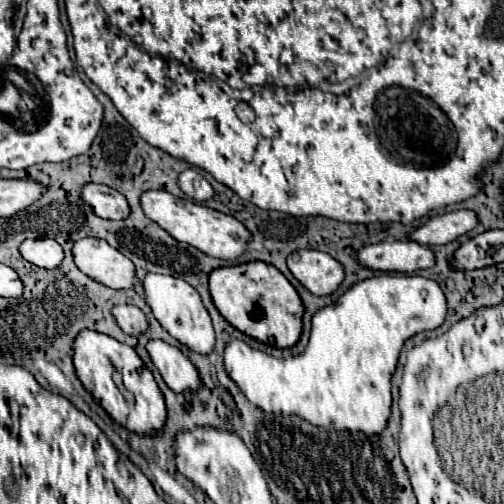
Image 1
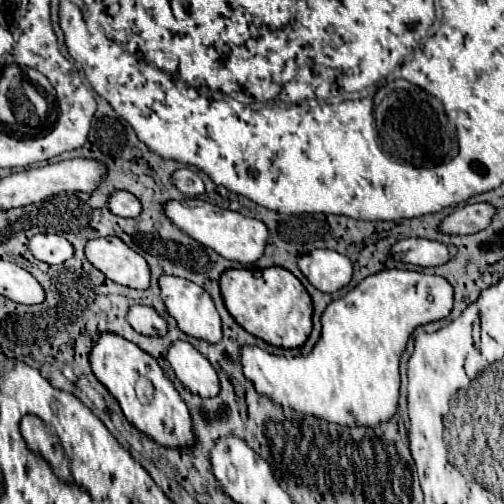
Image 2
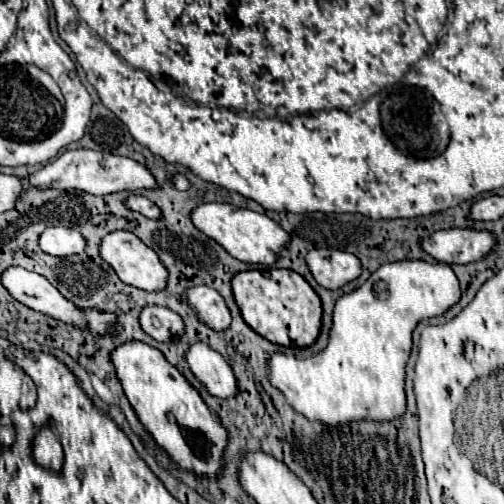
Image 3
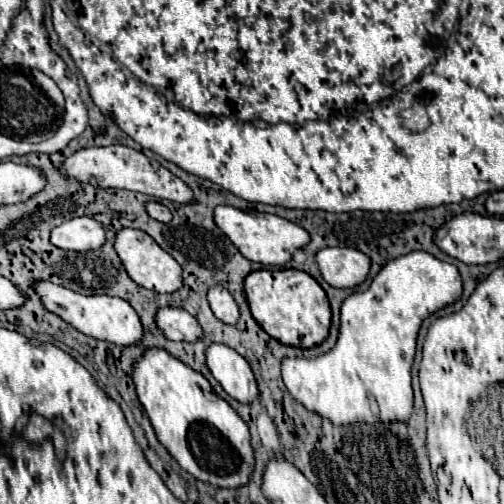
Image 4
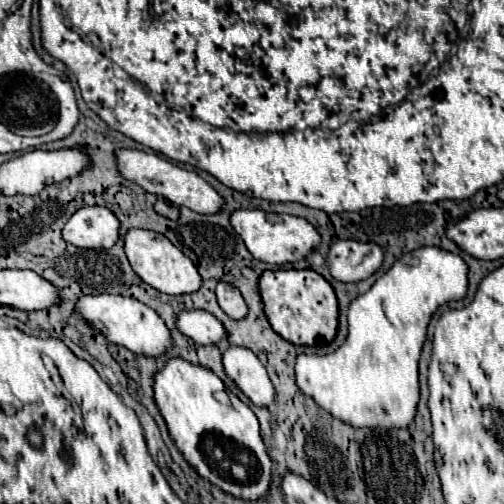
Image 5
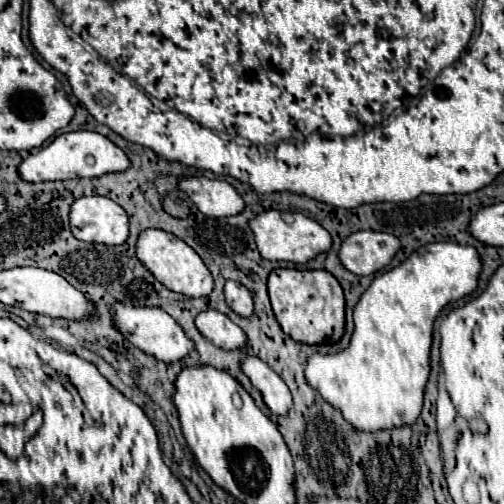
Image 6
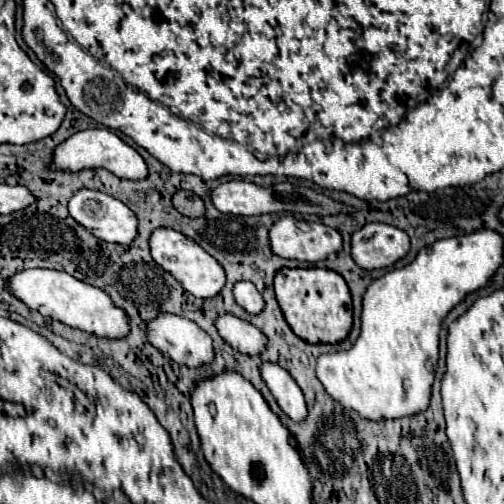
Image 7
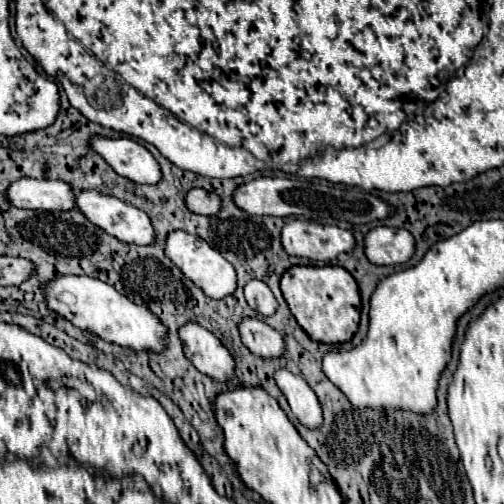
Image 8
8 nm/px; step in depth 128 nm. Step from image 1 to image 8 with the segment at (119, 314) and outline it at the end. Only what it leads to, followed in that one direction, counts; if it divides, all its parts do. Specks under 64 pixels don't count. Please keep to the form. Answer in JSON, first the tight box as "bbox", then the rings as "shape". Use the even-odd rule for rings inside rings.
{"bbox":[238,318,284,358],"shape":[[[244,318],[238,324],[242,344],[256,356],[262,358],[278,358],[284,354],[282,336],[270,328],[266,322],[258,318]]]}

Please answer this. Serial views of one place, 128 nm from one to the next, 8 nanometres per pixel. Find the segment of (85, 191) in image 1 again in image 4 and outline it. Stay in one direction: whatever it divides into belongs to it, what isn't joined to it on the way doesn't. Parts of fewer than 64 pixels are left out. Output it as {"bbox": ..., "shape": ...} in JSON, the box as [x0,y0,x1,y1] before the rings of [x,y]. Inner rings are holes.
{"bbox":[146,200,172,224],"shape":[[[150,200],[150,202],[146,202],[146,212],[148,212],[148,216],[152,216],[154,220],[158,220],[158,222],[164,222],[164,224],[168,224],[168,222],[172,220],[172,214],[170,214],[170,210],[168,210],[166,206],[162,206],[160,202],[156,202],[156,200]]]}

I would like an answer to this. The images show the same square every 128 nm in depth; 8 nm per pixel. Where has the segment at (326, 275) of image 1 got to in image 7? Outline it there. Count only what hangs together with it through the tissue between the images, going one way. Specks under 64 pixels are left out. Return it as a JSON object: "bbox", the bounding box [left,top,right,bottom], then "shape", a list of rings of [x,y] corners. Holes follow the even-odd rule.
{"bbox":[350,224,410,270],"shape":[[[366,224],[350,238],[352,260],[364,270],[388,268],[410,250],[406,232],[388,224]]]}

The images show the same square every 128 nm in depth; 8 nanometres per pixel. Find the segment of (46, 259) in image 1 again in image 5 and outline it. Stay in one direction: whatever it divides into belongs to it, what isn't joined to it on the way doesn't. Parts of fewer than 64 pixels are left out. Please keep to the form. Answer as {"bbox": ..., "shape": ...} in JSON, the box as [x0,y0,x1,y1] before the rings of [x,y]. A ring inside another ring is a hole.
{"bbox":[62,206,118,250],"shape":[[[84,206],[66,222],[62,236],[68,244],[86,250],[112,248],[118,240],[118,218],[100,206]]]}

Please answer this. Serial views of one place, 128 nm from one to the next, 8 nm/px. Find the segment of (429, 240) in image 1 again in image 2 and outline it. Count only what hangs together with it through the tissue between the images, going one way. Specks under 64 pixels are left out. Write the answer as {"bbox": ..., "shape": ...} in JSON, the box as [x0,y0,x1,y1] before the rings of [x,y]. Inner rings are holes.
{"bbox":[438,204,494,236],"shape":[[[466,204],[462,208],[456,208],[450,216],[446,216],[438,230],[442,234],[456,234],[456,236],[466,236],[466,234],[476,234],[484,230],[494,216],[494,208],[490,204]]]}

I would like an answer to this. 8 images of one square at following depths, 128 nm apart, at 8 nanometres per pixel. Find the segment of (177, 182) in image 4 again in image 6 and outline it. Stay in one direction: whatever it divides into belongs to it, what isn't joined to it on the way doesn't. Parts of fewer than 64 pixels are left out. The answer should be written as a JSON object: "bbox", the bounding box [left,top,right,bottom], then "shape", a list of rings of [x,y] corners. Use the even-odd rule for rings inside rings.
{"bbox":[178,176,244,218],"shape":[[[182,176],[178,182],[178,190],[184,192],[202,214],[212,218],[234,216],[244,208],[240,194],[224,180],[210,180],[204,176]]]}

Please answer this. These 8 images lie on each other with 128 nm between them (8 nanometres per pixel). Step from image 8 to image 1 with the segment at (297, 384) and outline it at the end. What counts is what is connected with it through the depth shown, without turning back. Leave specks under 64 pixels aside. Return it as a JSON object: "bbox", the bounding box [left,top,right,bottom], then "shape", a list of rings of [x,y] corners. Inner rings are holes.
{"bbox":[146,340,200,392],"shape":[[[148,340],[146,352],[150,354],[152,364],[164,378],[170,390],[184,392],[184,390],[196,390],[200,388],[200,378],[196,368],[190,364],[190,360],[174,346],[162,342],[162,340]]]}

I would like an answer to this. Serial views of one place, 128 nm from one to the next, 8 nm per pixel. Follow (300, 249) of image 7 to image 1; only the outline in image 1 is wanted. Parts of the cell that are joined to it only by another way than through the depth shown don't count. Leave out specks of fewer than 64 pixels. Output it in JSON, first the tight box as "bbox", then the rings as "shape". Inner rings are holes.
{"bbox":[140,190,250,260],"shape":[[[164,190],[142,192],[140,194],[140,206],[142,206],[144,214],[152,222],[160,224],[160,228],[164,228],[174,240],[192,244],[194,248],[198,248],[200,252],[204,252],[204,254],[208,254],[212,258],[234,260],[244,252],[246,242],[250,240],[248,230],[236,218],[232,218],[228,214],[222,214],[218,210],[212,210],[208,206],[196,204],[196,202],[176,198],[176,196],[168,194],[168,192],[164,192]]]}

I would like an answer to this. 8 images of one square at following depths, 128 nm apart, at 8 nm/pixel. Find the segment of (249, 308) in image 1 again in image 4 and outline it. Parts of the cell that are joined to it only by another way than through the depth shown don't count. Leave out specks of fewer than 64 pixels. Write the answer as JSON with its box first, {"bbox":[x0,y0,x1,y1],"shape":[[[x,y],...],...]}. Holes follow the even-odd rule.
{"bbox":[244,270,330,348],"shape":[[[256,270],[244,278],[244,294],[252,312],[252,318],[272,336],[274,340],[312,348],[326,340],[330,328],[330,304],[320,284],[300,270]]]}

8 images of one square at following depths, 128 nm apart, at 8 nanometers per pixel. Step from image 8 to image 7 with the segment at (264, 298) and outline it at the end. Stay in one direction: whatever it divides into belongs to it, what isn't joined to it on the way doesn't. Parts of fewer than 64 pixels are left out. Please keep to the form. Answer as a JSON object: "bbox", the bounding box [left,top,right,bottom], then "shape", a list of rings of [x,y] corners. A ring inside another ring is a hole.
{"bbox":[234,282,264,314],"shape":[[[236,282],[234,284],[234,300],[248,314],[258,314],[264,308],[264,300],[252,282]]]}

